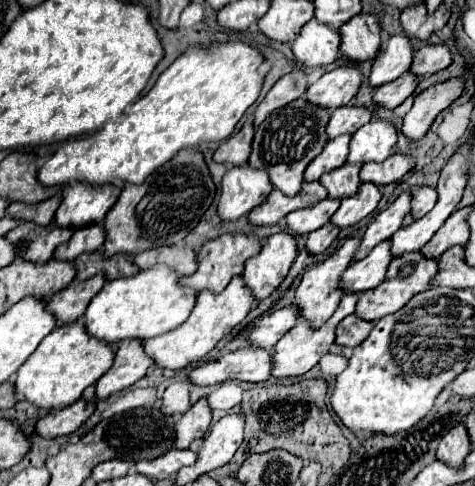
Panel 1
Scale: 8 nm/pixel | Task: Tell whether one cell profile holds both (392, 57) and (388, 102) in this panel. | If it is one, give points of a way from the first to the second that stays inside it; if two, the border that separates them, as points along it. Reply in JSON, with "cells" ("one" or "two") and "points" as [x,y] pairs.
{"cells":"two","points":[[375,88],[381,87],[386,83],[390,83],[390,81],[395,81],[396,79],[398,79],[398,77],[401,77],[406,71],[409,71]]}

